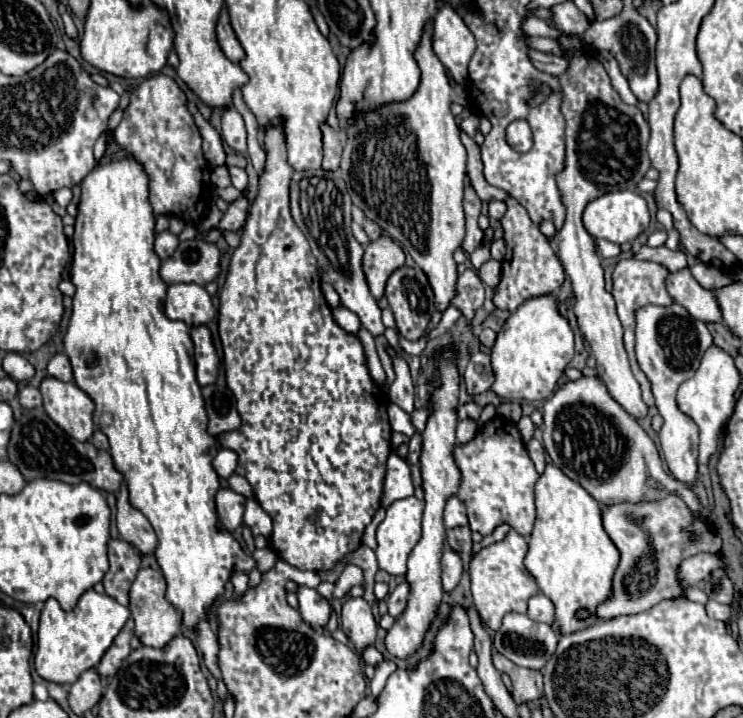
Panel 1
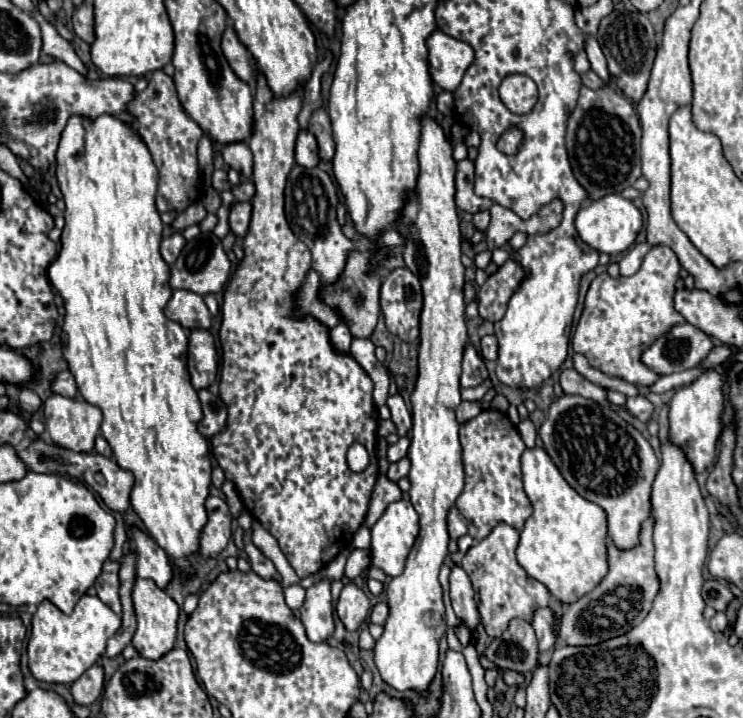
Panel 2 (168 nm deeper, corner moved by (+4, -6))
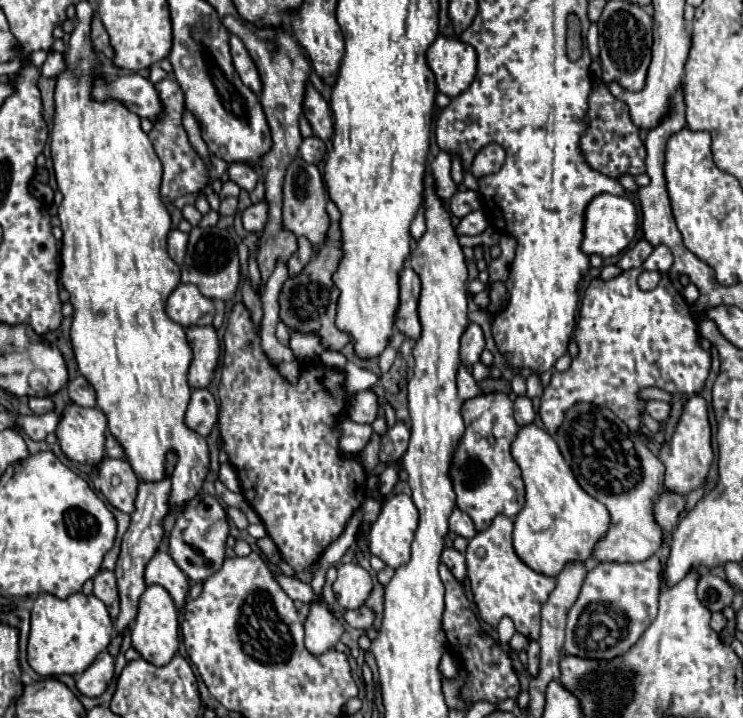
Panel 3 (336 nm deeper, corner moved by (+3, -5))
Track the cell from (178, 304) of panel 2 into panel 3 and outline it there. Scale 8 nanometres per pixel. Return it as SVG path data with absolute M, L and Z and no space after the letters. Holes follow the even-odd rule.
M179 284L167 300L167 314L171 320L187 326L209 326L215 316L215 306L193 284Z

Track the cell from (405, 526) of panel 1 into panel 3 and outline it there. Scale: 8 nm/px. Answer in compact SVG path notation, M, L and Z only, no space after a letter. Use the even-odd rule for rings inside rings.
M391 494L387 498L387 502L383 504L383 510L381 510L377 522L369 530L369 542L371 542L369 552L373 556L381 558L391 568L399 568L399 566L407 564L417 524L419 524L419 512L417 512L411 496L407 496L407 494Z

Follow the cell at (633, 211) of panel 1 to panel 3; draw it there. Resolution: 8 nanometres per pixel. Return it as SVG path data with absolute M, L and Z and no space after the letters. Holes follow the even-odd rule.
M599 194L595 196L585 210L585 226L583 226L583 242L581 248L585 254L599 254L601 258L617 256L623 252L637 232L637 210L627 196Z

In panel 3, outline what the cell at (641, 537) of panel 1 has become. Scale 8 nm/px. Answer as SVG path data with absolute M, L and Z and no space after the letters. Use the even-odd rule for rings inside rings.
M657 556L635 564L599 562L593 566L583 580L577 602L569 610L565 654L611 660L631 648L657 616L659 572L661 564Z

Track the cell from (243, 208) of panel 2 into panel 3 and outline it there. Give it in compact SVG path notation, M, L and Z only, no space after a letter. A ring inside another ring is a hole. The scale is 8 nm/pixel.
M259 202L259 204L251 204L249 208L245 208L241 214L241 222L247 232L261 234L263 226L267 222L267 204Z

